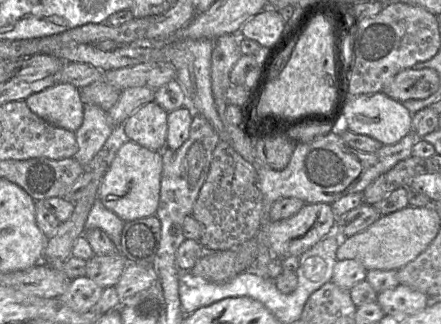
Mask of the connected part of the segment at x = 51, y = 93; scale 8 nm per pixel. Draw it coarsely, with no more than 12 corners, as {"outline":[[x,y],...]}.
{"outline":[[56,83],[25,99],[48,123],[76,132],[79,89]]}

